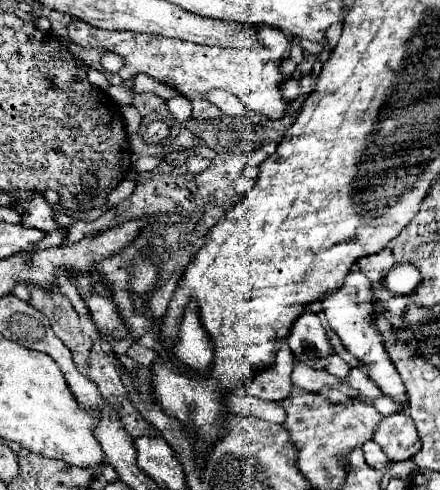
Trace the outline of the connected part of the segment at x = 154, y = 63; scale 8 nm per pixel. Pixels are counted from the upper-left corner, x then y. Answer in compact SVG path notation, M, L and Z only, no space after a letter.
M72 21L68 27L68 37L82 47L96 47L118 53L124 57L126 65L120 69L123 80L132 79L138 73L146 73L152 79L176 89L192 103L192 117L194 119L218 119L222 113L218 107L210 105L204 95L210 89L226 89L228 93L240 97L248 111L266 115L268 119L282 119L288 101L282 97L280 87L290 75L280 71L280 63L284 59L284 51L290 47L290 41L280 29L260 25L258 27L258 47L252 51L244 49L222 49L222 47L208 47L196 45L182 39L170 39L152 33L132 33L132 31L104 31L96 29L84 21Z

